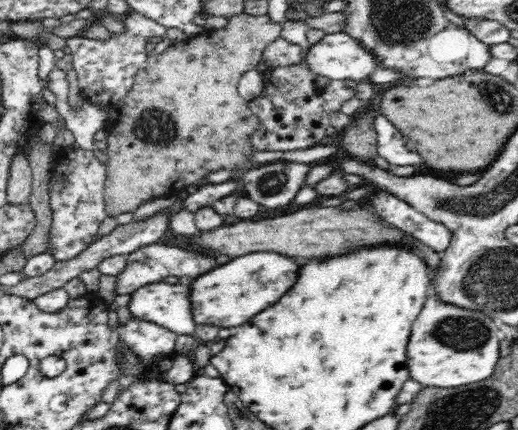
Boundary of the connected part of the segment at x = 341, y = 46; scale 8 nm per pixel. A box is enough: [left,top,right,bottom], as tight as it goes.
[304,31,377,82]

